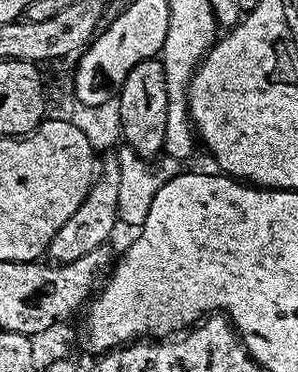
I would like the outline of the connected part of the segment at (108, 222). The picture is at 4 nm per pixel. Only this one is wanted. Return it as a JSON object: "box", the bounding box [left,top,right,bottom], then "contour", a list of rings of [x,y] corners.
{"box":[46,152,121,264],"contour":[[[110,152],[98,162],[98,169],[92,180],[92,187],[86,192],[82,204],[78,204],[78,212],[62,224],[62,228],[56,230],[54,240],[50,240],[46,251],[47,257],[53,263],[63,264],[82,260],[86,252],[94,252],[94,248],[105,245],[109,241],[108,237],[118,229],[120,221],[118,212],[118,184],[121,183],[121,173],[119,171],[119,160],[115,153]]]}

